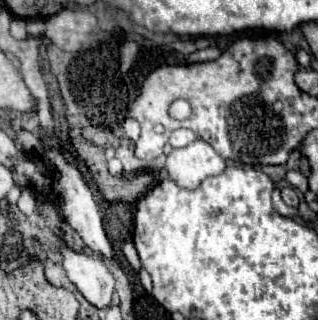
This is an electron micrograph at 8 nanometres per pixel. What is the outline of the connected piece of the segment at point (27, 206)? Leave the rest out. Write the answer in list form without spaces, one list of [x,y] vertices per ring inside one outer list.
[[[24,190],[24,192],[22,192],[22,196],[20,196],[20,200],[18,200],[18,208],[20,208],[20,212],[26,214],[26,216],[32,216],[32,214],[34,214],[36,198],[34,198],[34,194],[32,194],[30,190]]]

